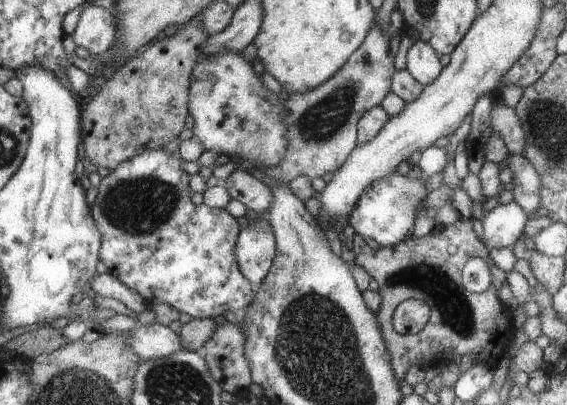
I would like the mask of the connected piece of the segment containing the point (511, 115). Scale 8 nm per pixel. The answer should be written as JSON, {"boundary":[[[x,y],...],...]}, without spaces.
{"boundary":[[[492,104],[489,112],[489,126],[492,131],[500,134],[509,153],[523,156],[525,138],[514,108]]]}

